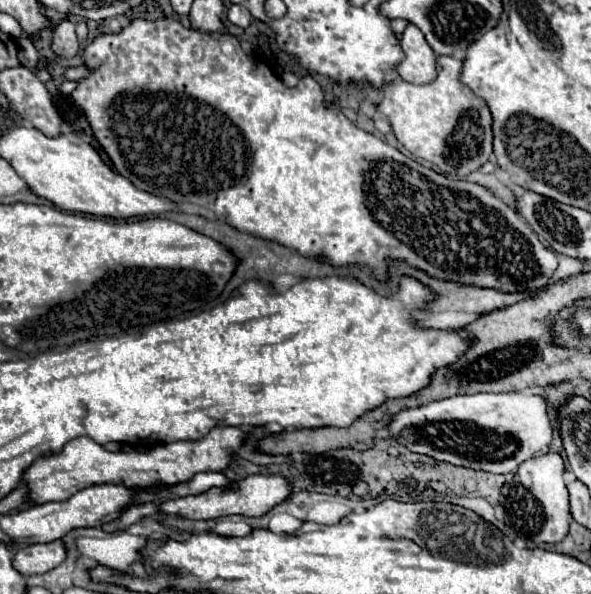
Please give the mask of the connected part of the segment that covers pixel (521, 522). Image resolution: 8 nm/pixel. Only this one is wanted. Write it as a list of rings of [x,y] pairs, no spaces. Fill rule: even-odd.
[[[558,453],[538,455],[524,461],[514,479],[502,487],[500,499],[500,519],[504,525],[514,529],[526,541],[534,545],[552,545],[566,537],[570,525],[570,507],[568,507],[568,489],[564,485],[564,461]]]

